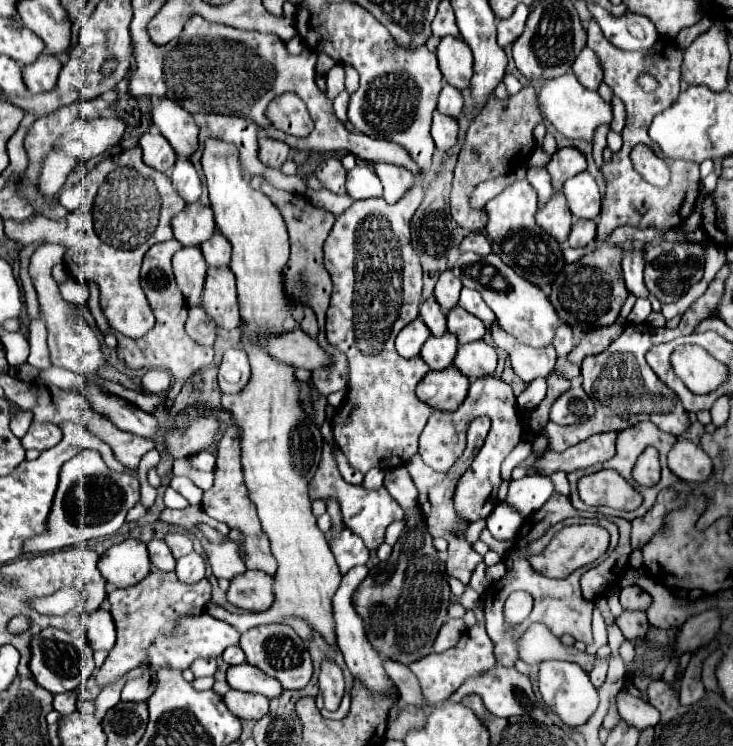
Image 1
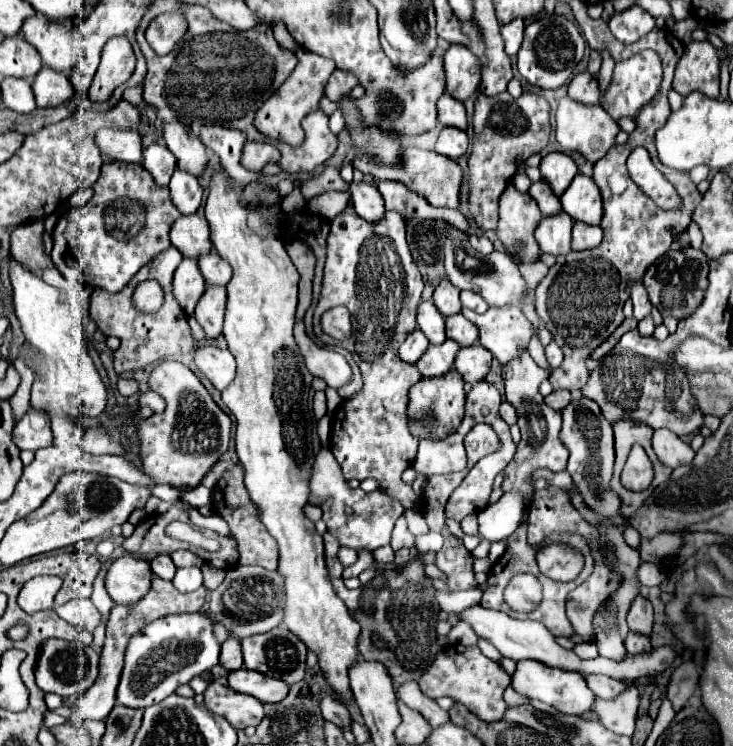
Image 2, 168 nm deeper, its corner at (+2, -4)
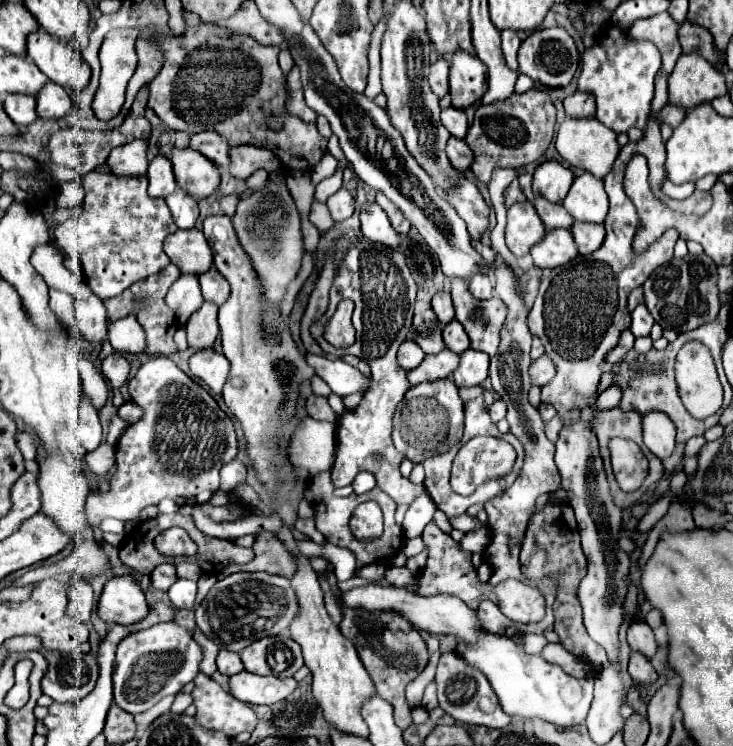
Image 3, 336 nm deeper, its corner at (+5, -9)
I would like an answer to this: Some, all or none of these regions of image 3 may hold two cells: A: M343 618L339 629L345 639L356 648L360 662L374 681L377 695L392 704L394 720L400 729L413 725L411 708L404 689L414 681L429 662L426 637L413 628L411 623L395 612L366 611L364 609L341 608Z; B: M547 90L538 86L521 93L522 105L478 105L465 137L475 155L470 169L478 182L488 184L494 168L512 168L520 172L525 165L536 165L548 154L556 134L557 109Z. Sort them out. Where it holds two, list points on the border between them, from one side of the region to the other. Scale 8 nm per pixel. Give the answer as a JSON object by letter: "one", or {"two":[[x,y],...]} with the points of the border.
{"A":"one","B":"one"}

